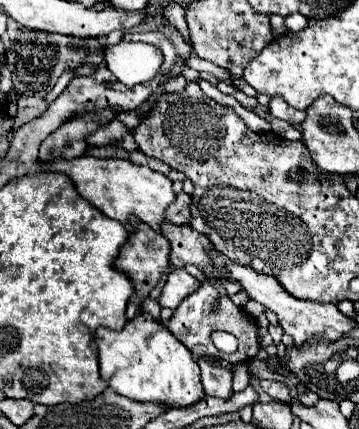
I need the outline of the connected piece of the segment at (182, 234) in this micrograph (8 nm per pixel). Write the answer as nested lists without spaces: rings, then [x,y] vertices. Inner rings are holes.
[[[165,222],[161,226],[161,234],[165,234],[165,238],[169,240],[171,244],[171,252],[169,252],[169,262],[175,266],[175,268],[181,268],[185,264],[193,264],[197,268],[201,268],[205,274],[211,274],[215,278],[229,278],[227,274],[219,272],[207,250],[213,246],[209,242],[207,236],[201,236],[199,232],[195,232],[189,224],[183,224],[183,226],[175,226],[171,222]]]

